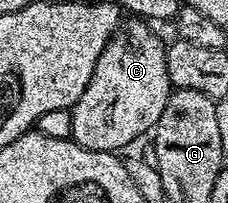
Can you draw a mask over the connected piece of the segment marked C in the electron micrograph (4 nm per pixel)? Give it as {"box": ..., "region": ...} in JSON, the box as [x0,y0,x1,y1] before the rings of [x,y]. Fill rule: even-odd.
{"box":[69,18,173,153],"region":[[[131,18],[115,33],[107,49],[101,54],[97,66],[93,70],[93,78],[89,78],[89,86],[85,86],[85,94],[77,98],[75,105],[69,109],[71,113],[71,139],[94,152],[118,153],[119,148],[134,142],[154,129],[161,118],[161,110],[165,110],[165,102],[169,102],[173,91],[169,82],[169,70],[165,66],[167,49],[165,40],[151,33],[152,25],[142,18]]]}

